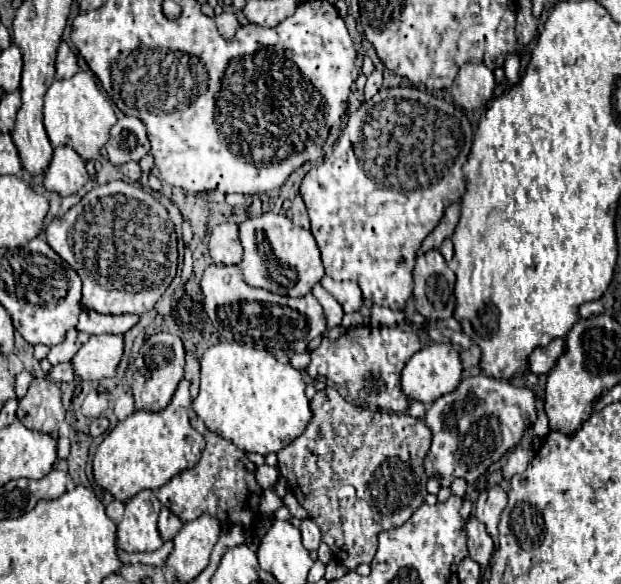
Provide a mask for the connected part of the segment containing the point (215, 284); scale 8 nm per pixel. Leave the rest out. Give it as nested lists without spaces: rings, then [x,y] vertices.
[[[208,265],[200,287],[204,295],[204,311],[212,327],[230,343],[266,347],[268,351],[280,349],[284,353],[304,353],[306,345],[328,329],[324,309],[312,293],[292,299],[250,287],[236,265]]]

